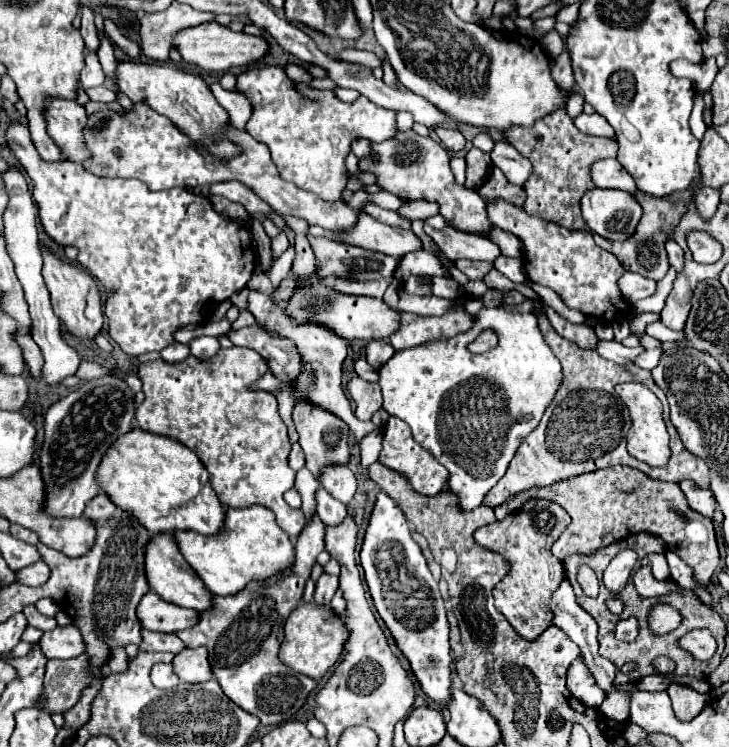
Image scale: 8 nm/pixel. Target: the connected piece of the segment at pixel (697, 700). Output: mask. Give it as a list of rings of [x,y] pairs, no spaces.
[[[672,683],[666,690],[669,694],[675,714],[680,714],[680,719],[692,720],[706,705],[706,695],[694,693],[690,687]]]

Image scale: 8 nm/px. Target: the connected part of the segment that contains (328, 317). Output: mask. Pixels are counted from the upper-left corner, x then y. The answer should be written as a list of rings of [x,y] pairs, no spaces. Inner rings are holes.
[[[284,217],[284,221],[296,233],[296,243],[294,243],[294,247],[296,247],[296,261],[292,265],[292,271],[294,271],[294,275],[300,281],[308,283],[306,289],[298,289],[296,295],[292,297],[292,301],[288,301],[288,305],[286,305],[286,313],[288,315],[292,315],[296,319],[318,321],[318,323],[330,327],[332,331],[336,331],[340,337],[344,337],[348,341],[352,341],[352,339],[364,339],[364,341],[388,339],[392,333],[398,331],[400,311],[390,309],[382,299],[340,295],[340,293],[334,293],[330,287],[326,287],[324,279],[320,279],[316,275],[316,259],[314,259],[310,243],[306,239],[306,235],[308,235],[308,223],[300,221],[298,217]]]

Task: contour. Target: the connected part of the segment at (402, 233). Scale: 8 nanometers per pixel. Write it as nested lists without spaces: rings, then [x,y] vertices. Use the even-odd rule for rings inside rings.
[[[360,213],[360,219],[352,231],[338,233],[338,237],[344,243],[356,245],[368,251],[386,253],[398,259],[402,259],[406,253],[422,249],[422,241],[414,235],[412,229],[380,223],[374,217],[368,217],[366,213]]]

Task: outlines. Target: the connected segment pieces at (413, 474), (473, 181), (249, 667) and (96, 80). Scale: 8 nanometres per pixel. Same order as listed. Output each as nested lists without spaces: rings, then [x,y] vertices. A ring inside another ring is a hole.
[[[390,417],[384,427],[382,427],[382,451],[380,451],[380,457],[378,457],[378,463],[382,463],[384,467],[400,473],[402,477],[406,477],[406,481],[410,483],[410,487],[420,493],[420,495],[436,495],[444,489],[450,473],[446,467],[442,467],[424,447],[420,447],[412,433],[410,433],[410,427],[398,419],[398,417]]]
[[[472,147],[466,153],[466,187],[476,189],[488,177],[490,167],[492,167],[490,155]]]
[[[316,515],[298,537],[296,565],[288,571],[288,575],[272,577],[272,579],[268,579],[270,583],[250,583],[250,585],[246,585],[244,591],[240,591],[238,595],[232,595],[232,597],[214,597],[214,607],[200,613],[200,623],[196,627],[176,633],[186,643],[186,647],[204,646],[208,649],[212,673],[218,679],[226,697],[230,697],[230,701],[234,701],[244,711],[260,717],[260,723],[268,725],[268,727],[288,721],[306,703],[308,695],[318,685],[314,679],[300,675],[300,673],[292,671],[288,665],[284,665],[278,659],[278,649],[280,649],[280,635],[284,635],[284,623],[286,623],[290,611],[302,601],[304,583],[310,577],[310,569],[316,563],[316,557],[320,551],[324,551],[324,523]]]
[[[88,53],[86,55],[86,67],[82,69],[82,77],[80,77],[80,85],[82,89],[90,89],[90,87],[96,87],[96,85],[102,85],[106,81],[104,73],[102,73],[102,65],[98,61],[98,55],[96,53]]]

